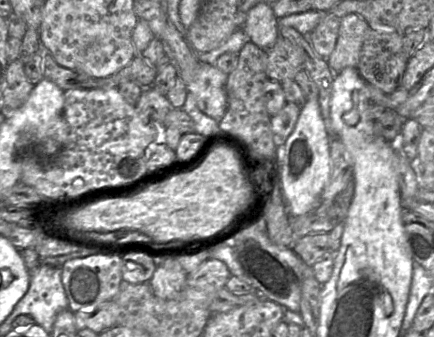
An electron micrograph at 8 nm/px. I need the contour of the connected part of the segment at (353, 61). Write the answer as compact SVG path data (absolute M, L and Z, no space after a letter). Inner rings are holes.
M350 13L341 18L335 49L327 59L334 73L347 67L357 68L361 49L369 30L367 21L358 14Z

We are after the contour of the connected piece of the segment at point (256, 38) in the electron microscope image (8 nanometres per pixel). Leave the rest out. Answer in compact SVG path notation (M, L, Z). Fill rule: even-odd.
M266 3L252 7L242 29L250 42L263 49L270 48L279 36L278 18L273 7Z

